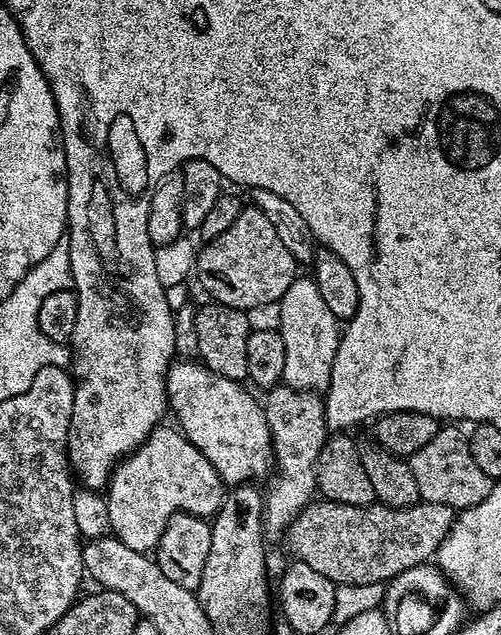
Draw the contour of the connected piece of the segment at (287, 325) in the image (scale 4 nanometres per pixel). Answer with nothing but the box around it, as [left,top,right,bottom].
[277,276,341,392]

